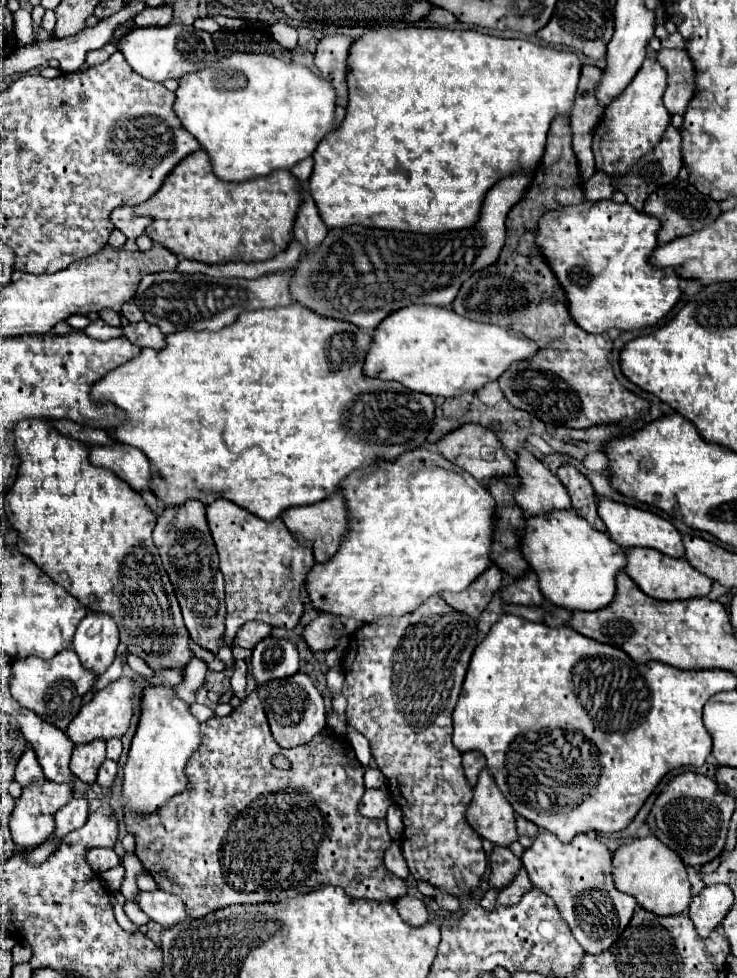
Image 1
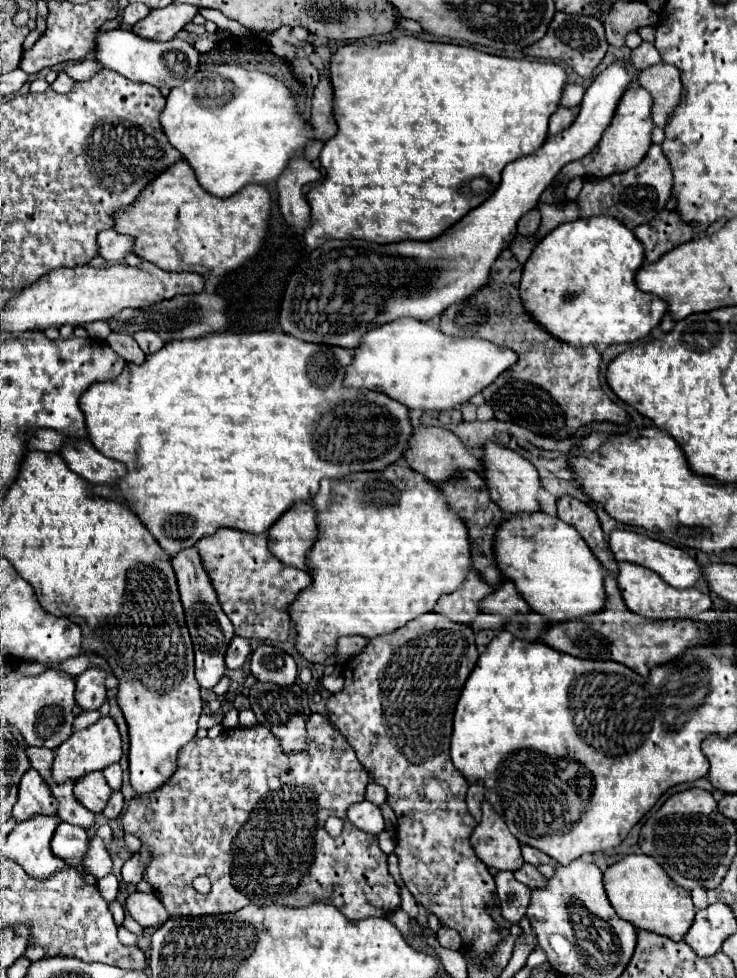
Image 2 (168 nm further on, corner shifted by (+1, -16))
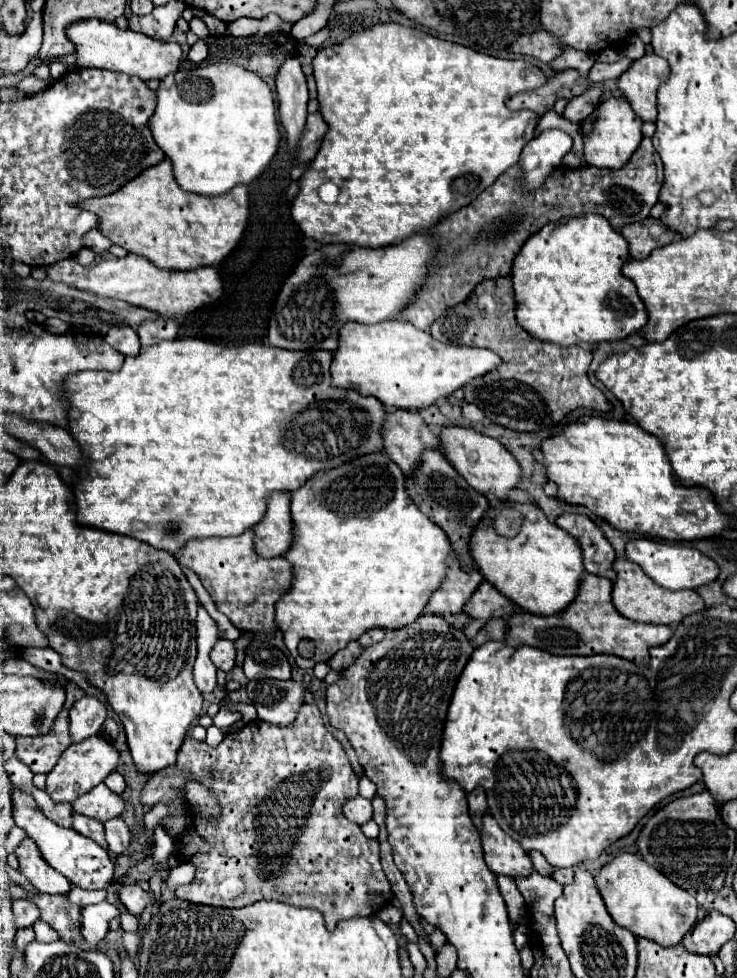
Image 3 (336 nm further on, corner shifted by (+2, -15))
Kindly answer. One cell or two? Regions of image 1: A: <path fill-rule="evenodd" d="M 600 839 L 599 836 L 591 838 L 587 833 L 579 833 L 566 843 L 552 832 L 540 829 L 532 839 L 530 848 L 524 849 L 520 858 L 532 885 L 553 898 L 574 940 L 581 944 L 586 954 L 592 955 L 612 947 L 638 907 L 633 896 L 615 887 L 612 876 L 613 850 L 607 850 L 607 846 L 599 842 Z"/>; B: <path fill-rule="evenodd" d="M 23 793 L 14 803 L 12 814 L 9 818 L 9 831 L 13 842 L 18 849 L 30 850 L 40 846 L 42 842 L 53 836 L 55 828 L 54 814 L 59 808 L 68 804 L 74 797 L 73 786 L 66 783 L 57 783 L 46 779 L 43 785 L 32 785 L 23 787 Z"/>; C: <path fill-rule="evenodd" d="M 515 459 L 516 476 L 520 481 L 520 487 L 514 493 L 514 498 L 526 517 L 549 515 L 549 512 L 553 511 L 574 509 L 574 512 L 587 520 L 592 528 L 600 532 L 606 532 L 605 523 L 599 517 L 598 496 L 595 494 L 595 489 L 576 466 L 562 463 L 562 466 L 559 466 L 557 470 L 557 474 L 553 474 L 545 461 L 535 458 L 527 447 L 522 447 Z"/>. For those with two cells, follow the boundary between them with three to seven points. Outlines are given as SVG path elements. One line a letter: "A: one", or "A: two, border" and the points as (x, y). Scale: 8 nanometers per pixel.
A: one
B: one
C: two, border (556, 474), (556, 477), (564, 485), (568, 493), (572, 508)

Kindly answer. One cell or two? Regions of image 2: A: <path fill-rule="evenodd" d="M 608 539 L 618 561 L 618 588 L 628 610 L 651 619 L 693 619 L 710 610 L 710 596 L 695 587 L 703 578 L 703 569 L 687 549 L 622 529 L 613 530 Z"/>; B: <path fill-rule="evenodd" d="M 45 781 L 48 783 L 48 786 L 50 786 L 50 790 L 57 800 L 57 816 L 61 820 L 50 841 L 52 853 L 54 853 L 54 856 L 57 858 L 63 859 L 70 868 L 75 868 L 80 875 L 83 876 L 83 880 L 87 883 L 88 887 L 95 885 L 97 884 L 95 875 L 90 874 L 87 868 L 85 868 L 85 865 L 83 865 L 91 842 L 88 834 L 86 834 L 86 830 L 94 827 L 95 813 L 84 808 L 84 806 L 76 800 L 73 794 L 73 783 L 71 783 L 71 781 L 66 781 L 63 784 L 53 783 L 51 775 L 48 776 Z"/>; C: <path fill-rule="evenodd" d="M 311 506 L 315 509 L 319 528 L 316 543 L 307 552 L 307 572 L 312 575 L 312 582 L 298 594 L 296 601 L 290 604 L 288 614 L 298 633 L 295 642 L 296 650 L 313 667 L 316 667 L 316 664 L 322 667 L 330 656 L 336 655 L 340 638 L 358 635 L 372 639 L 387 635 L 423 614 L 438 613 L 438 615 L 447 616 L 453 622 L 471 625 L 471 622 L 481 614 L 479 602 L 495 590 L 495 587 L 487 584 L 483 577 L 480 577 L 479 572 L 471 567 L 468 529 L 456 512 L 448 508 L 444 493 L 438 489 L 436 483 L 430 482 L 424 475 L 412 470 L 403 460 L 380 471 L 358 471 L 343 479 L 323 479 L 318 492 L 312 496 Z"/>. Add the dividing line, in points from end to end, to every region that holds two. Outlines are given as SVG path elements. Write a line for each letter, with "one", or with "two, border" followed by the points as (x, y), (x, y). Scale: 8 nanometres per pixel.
A: two, border (618, 561), (632, 561), (652, 569), (674, 587), (694, 587)
B: two, border (60, 821), (73, 823), (86, 829)
C: two, border (470, 566), (461, 584), (455, 590), (444, 594), (434, 604), (433, 612)

